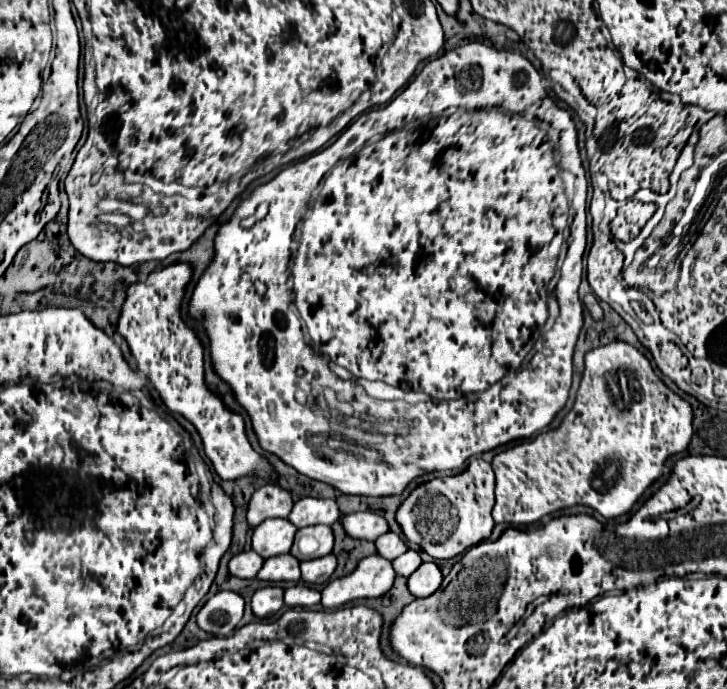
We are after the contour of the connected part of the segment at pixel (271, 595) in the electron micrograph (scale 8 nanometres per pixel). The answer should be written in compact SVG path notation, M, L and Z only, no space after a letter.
M266 586L266 588L256 590L252 596L252 602L250 602L254 616L262 618L262 620L272 618L284 606L282 594L284 594L284 590L280 586Z

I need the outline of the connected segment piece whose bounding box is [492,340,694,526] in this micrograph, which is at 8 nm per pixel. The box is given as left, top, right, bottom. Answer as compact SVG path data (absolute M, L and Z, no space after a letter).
M614 340L590 350L584 360L586 368L576 402L562 424L494 456L496 506L492 518L496 524L534 524L542 516L580 504L594 508L606 520L620 518L630 512L640 496L662 475L666 460L688 450L694 436L692 406L656 376L650 360L638 348L624 340Z

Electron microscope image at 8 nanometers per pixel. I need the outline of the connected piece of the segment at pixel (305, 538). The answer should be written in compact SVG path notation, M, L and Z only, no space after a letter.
M308 526L296 532L290 553L299 561L326 556L332 552L334 536L330 526Z

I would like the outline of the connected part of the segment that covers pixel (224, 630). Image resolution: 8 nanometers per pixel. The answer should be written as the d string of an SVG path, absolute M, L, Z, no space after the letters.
M236 592L214 594L196 614L196 624L214 636L228 636L240 624L244 614L244 600Z

